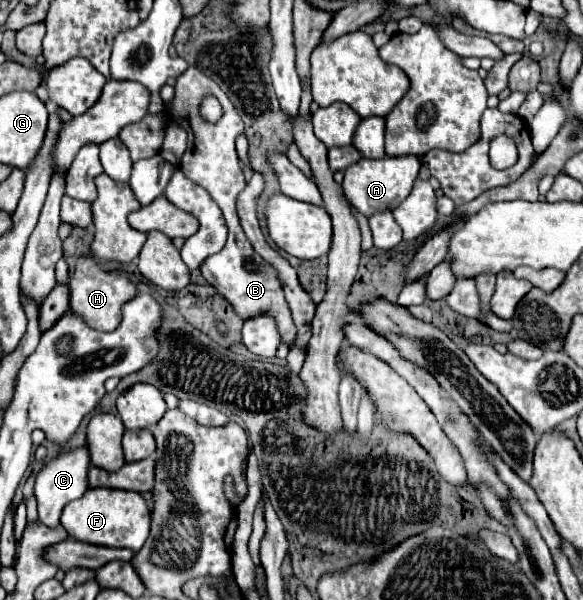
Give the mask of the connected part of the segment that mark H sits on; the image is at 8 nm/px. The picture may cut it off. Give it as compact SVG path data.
M79 257L75 263L75 275L69 279L69 311L85 319L95 331L115 331L121 323L121 307L137 293L137 285L127 277L115 271L105 271L93 257Z

